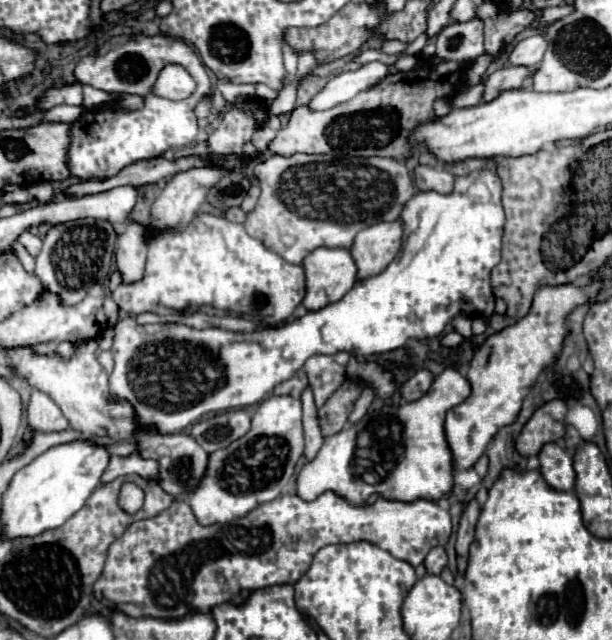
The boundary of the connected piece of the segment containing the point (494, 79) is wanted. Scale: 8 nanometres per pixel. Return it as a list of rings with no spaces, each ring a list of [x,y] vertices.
[[[508,66],[508,68],[500,68],[500,70],[492,72],[488,76],[488,80],[484,82],[482,100],[490,102],[500,92],[506,92],[506,90],[512,90],[512,88],[520,88],[528,76],[530,76],[530,70],[522,68],[522,66]]]

